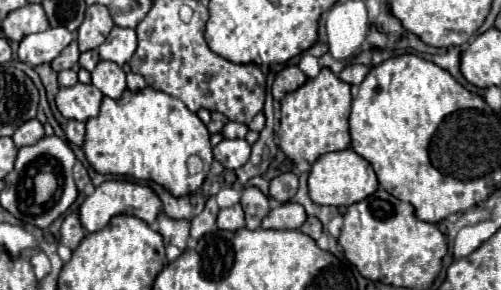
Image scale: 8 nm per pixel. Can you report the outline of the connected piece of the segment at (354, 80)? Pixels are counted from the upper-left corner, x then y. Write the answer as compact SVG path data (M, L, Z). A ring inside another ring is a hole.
M348 64L340 74L338 74L338 78L340 80L344 80L344 82L348 82L348 84L360 84L364 78L366 78L366 74L368 74L368 66L362 66L362 64Z

